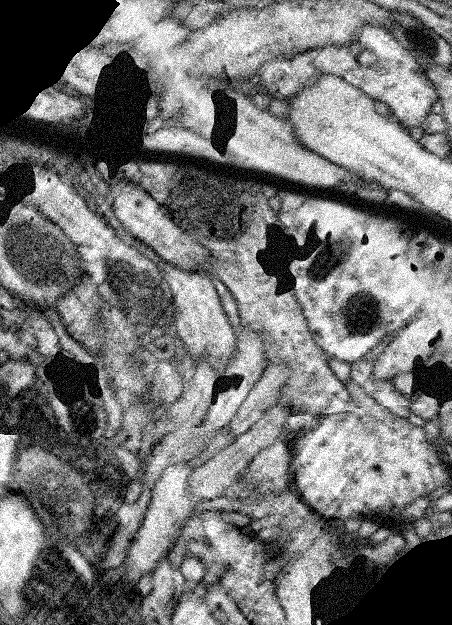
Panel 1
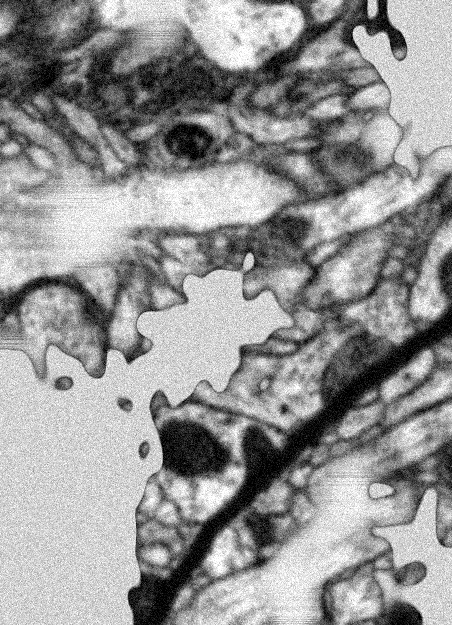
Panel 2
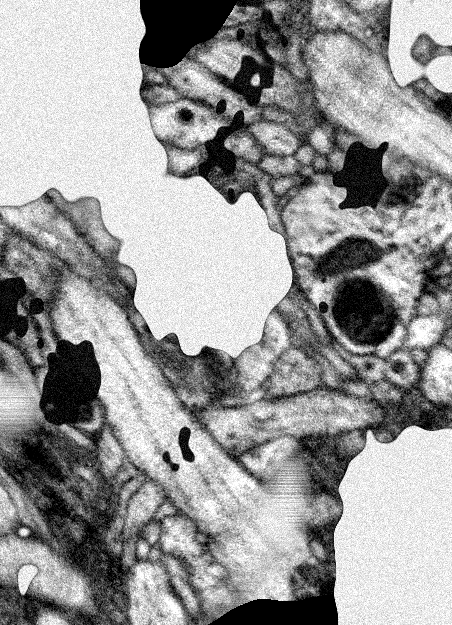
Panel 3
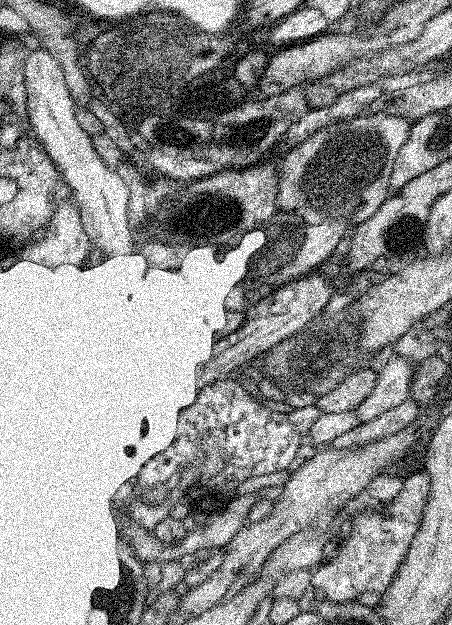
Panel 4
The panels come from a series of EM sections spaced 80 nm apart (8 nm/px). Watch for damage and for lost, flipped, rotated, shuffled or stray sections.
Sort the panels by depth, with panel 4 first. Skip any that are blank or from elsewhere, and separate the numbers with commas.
4, 1, 2, 3

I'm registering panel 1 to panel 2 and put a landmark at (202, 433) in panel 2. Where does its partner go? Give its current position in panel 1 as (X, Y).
(339, 307)

